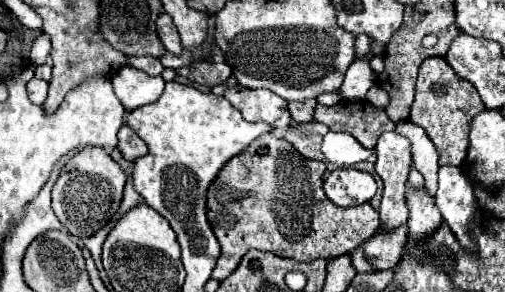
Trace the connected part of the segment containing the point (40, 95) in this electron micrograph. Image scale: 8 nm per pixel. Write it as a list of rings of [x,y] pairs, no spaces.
[[[31,78],[31,80],[27,82],[29,100],[31,100],[33,104],[43,104],[45,98],[47,98],[47,88],[49,88],[49,84],[47,84],[45,80],[41,80],[41,78]]]

